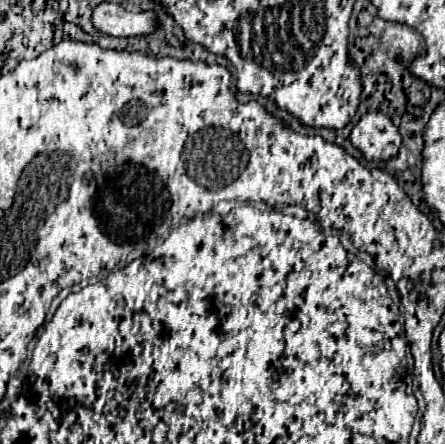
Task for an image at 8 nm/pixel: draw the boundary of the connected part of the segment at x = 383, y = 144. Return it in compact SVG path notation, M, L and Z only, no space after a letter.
M369 112L351 130L351 144L363 152L367 160L387 160L397 154L401 136L395 124L383 112Z

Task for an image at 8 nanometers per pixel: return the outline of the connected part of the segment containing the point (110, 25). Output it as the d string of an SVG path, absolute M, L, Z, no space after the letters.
M101 2L93 8L93 26L109 36L129 38L129 36L141 36L155 30L155 16L153 12L127 12L123 6L113 2Z

